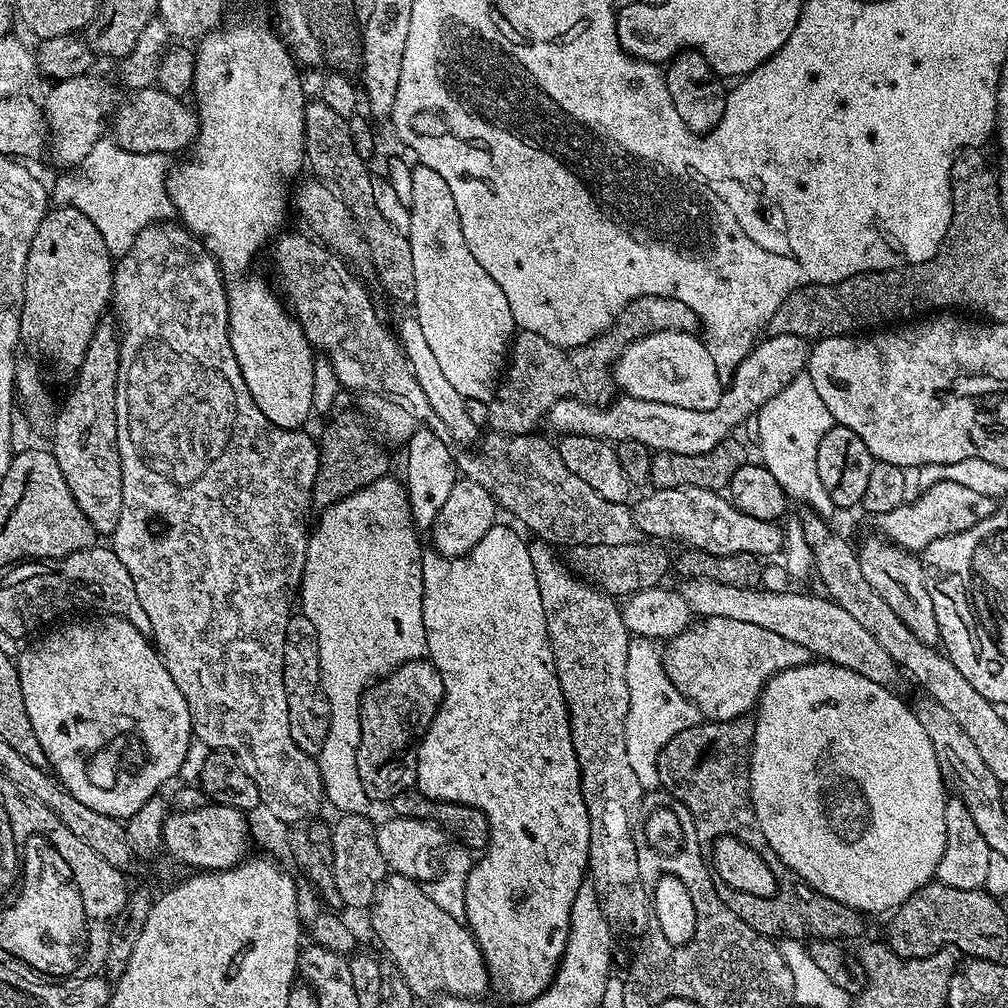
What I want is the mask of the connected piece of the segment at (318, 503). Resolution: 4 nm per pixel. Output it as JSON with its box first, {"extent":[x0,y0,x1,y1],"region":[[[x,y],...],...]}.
{"extent":[312,411,389,510],"region":[[[359,411],[358,413],[338,412],[321,430],[320,436],[318,435],[320,465],[312,487],[312,503],[320,510],[337,504],[342,498],[354,494],[359,488],[370,486],[376,480],[383,480],[389,475],[387,452],[389,449],[379,439],[372,440],[374,432],[369,421]]]}

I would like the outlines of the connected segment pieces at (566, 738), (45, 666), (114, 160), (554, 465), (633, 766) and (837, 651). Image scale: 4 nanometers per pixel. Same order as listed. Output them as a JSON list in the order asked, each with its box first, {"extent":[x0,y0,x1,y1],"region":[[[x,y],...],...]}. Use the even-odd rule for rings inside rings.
[{"extent":[415,526,590,1002],"region":[[[493,526],[486,530],[486,535],[478,546],[474,546],[463,558],[441,556],[435,550],[424,552],[422,558],[422,582],[424,597],[422,598],[422,622],[426,626],[426,642],[428,643],[427,659],[442,674],[444,687],[444,702],[436,712],[436,717],[430,722],[424,737],[420,739],[420,748],[416,751],[416,782],[415,791],[426,798],[441,802],[454,802],[474,806],[486,814],[492,829],[488,835],[488,846],[480,861],[473,863],[467,869],[468,877],[464,883],[464,920],[476,944],[484,956],[484,965],[494,988],[512,1000],[523,1002],[533,1000],[542,994],[552,984],[560,965],[562,954],[566,950],[566,942],[570,934],[570,906],[574,902],[574,894],[586,883],[588,871],[588,851],[590,850],[590,822],[586,814],[586,802],[582,798],[580,785],[580,767],[574,754],[572,731],[568,721],[568,707],[558,682],[554,654],[548,637],[546,614],[542,610],[542,594],[538,594],[538,578],[534,570],[534,562],[530,562],[529,541],[523,540],[512,528]]]},{"extent":[15,614,194,820],"region":[[[104,614],[92,619],[96,620],[90,621],[89,624],[68,624],[65,628],[53,627],[48,630],[53,632],[45,631],[43,633],[45,636],[41,640],[33,639],[31,641],[33,644],[21,656],[15,657],[16,669],[18,678],[22,682],[22,699],[26,701],[26,714],[30,714],[30,726],[34,726],[34,738],[38,738],[38,742],[42,745],[42,750],[48,759],[48,768],[67,791],[74,794],[74,798],[85,803],[90,809],[119,820],[127,820],[137,813],[149,798],[161,791],[160,786],[179,775],[182,758],[186,758],[186,750],[194,739],[192,715],[186,698],[182,698],[182,690],[174,686],[174,678],[170,678],[170,670],[166,670],[164,660],[145,633],[117,616]]]},{"extent":[50,138,174,258],"region":[[[101,138],[94,150],[86,154],[86,158],[80,161],[75,170],[65,171],[68,172],[65,176],[57,178],[56,185],[51,185],[50,196],[57,205],[76,208],[82,214],[86,214],[86,218],[90,218],[90,222],[98,226],[98,234],[102,234],[106,250],[114,258],[119,258],[128,253],[130,246],[134,246],[134,238],[142,229],[149,224],[173,219],[174,207],[168,193],[170,164],[164,160],[167,159],[161,153],[134,154],[130,150],[122,150],[122,146],[118,146],[111,138]]]},{"extent":[455,431,641,546],"region":[[[489,431],[487,435],[471,450],[455,453],[459,475],[478,482],[478,486],[491,492],[497,505],[503,511],[505,508],[513,512],[533,532],[533,537],[553,546],[618,546],[634,544],[641,539],[632,508],[627,503],[615,504],[602,498],[602,494],[586,486],[578,474],[570,474],[553,441],[551,444],[543,440],[540,434],[508,436],[504,432]]]},{"extent":[626,636,701,790],"region":[[[645,636],[629,639],[626,690],[630,690],[630,706],[626,714],[626,758],[630,758],[630,770],[634,770],[641,789],[656,790],[660,788],[658,758],[666,742],[670,742],[674,734],[682,734],[682,730],[690,730],[701,723],[700,708],[693,700],[683,696],[674,682],[670,682],[657,641]]]},{"extent":[678,579,902,686],"region":[[[685,579],[683,583],[684,585],[679,585],[678,588],[680,596],[697,617],[732,618],[735,621],[762,626],[763,629],[798,642],[808,649],[813,657],[826,660],[830,664],[846,666],[870,678],[870,682],[896,686],[900,676],[902,677],[901,669],[896,667],[894,658],[890,658],[890,654],[886,654],[886,650],[878,646],[878,641],[848,611],[842,610],[842,606],[829,600],[827,595],[807,596],[806,593],[795,590],[772,593],[760,586],[742,588],[709,580]]]}]

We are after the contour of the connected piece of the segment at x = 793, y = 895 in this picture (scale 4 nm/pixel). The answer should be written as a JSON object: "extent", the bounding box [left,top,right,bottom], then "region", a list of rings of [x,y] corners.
{"extent":[727,812,865,941],"region":[[[748,812],[748,828],[752,828],[752,836],[748,836],[748,840],[752,840],[752,847],[755,844],[760,844],[757,854],[768,863],[773,875],[779,881],[778,891],[774,896],[760,896],[760,908],[756,908],[756,896],[754,895],[744,893],[729,895],[727,904],[733,914],[737,915],[758,934],[775,938],[777,941],[839,941],[840,936],[860,936],[863,934],[865,917],[857,908],[846,906],[842,902],[834,902],[834,898],[826,898],[826,894],[814,890],[803,880],[793,877],[792,873],[788,871],[788,867],[778,858],[778,854],[774,854],[774,850],[770,850],[766,838],[758,826],[758,818],[754,812]]]}

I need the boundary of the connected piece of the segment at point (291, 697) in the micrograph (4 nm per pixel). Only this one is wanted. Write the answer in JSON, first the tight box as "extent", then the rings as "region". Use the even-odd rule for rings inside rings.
{"extent":[284,614,328,753],"region":[[[294,614],[288,620],[284,643],[284,685],[290,710],[290,734],[294,742],[303,752],[319,753],[328,729],[328,703],[320,685],[318,634],[314,630],[314,622],[303,614]]]}

